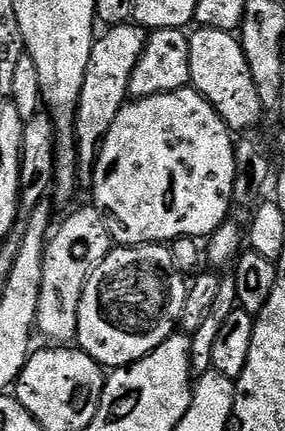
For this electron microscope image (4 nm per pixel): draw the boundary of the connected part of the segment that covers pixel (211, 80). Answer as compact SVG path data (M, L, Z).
M199 27L194 31L196 33L190 34L189 43L190 88L197 90L211 104L228 129L238 131L257 128L263 121L265 110L257 83L253 83L253 75L245 59L242 40L235 33L226 33L220 29Z

